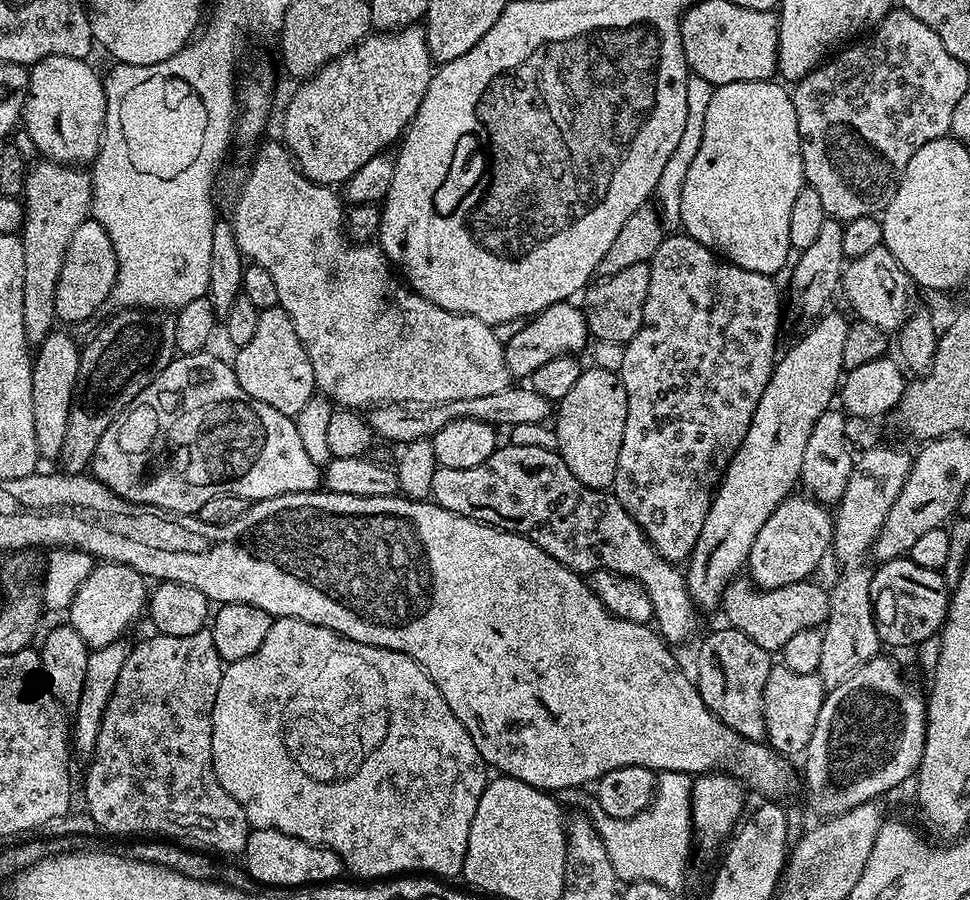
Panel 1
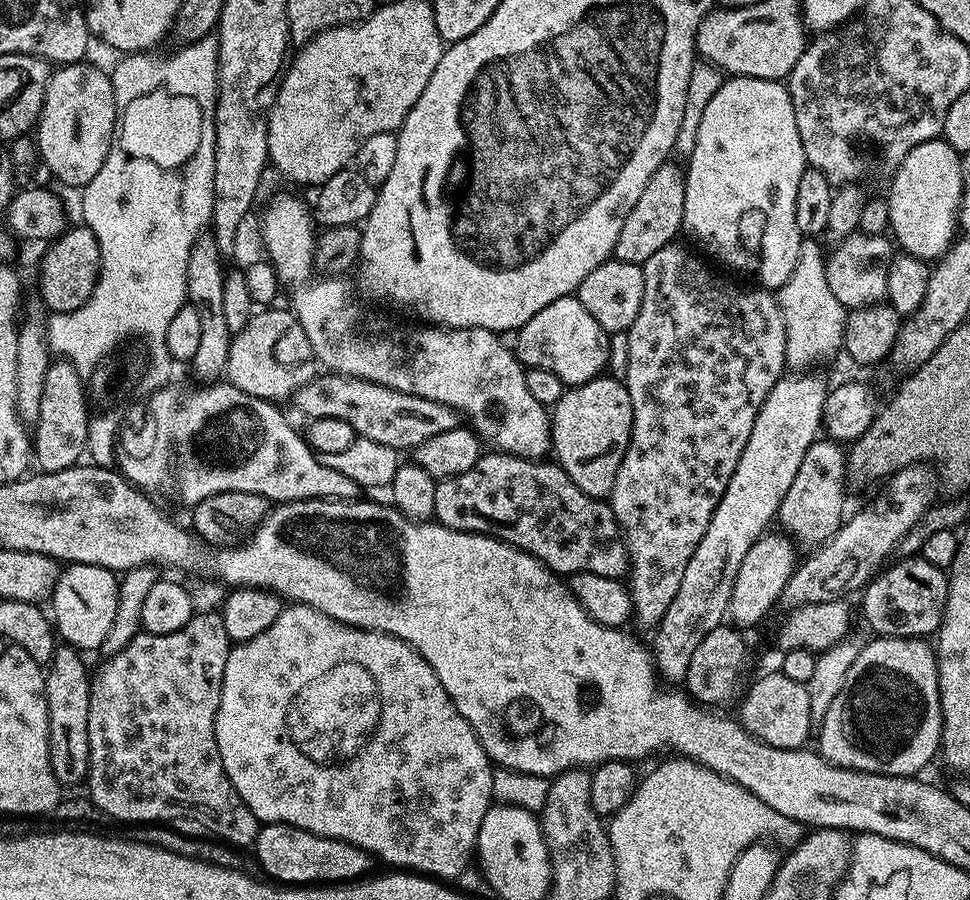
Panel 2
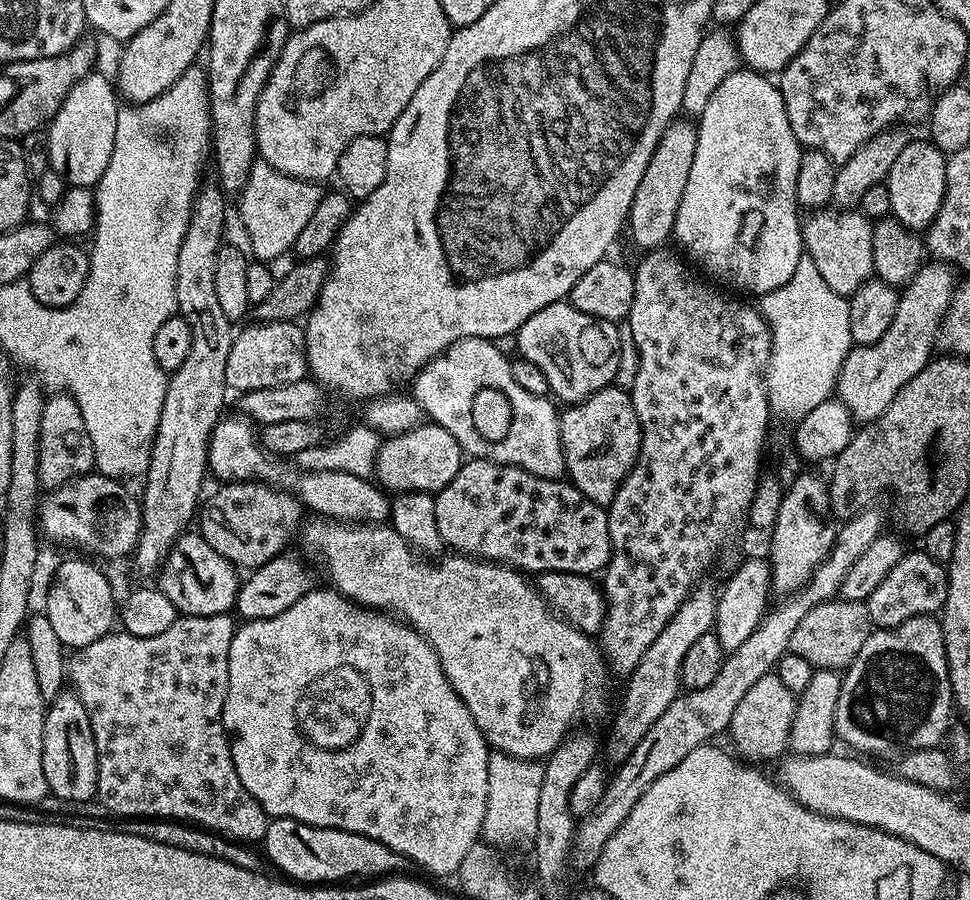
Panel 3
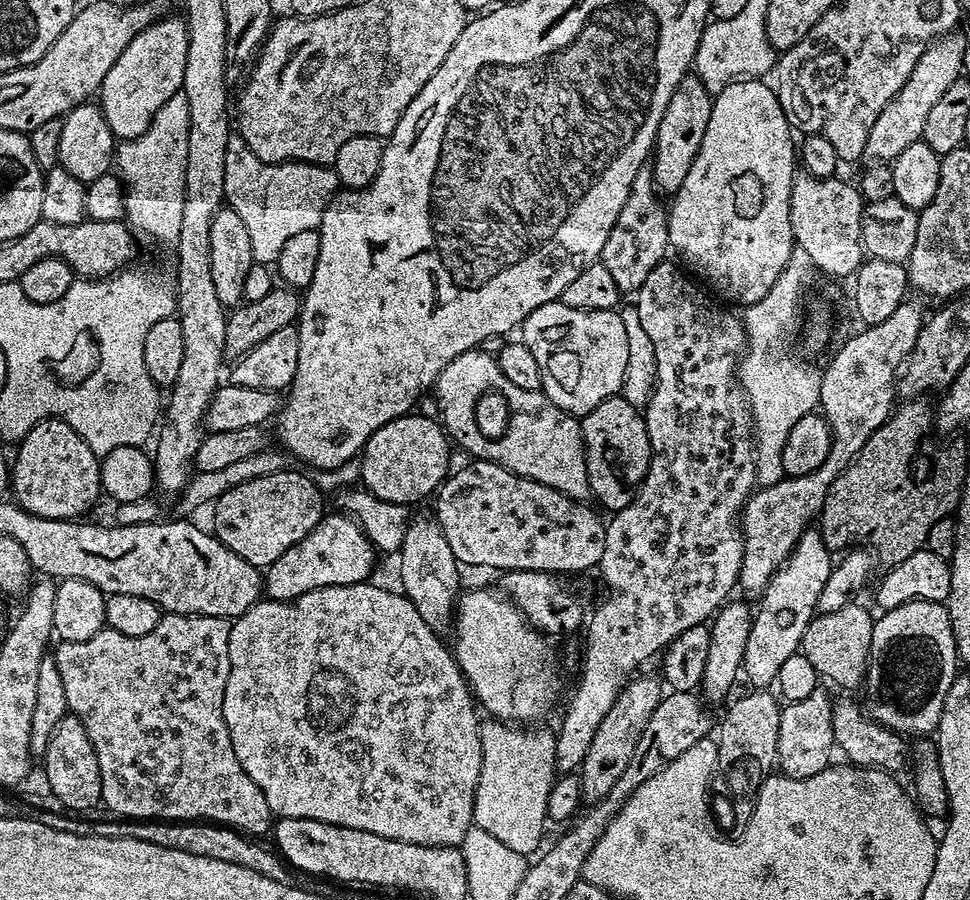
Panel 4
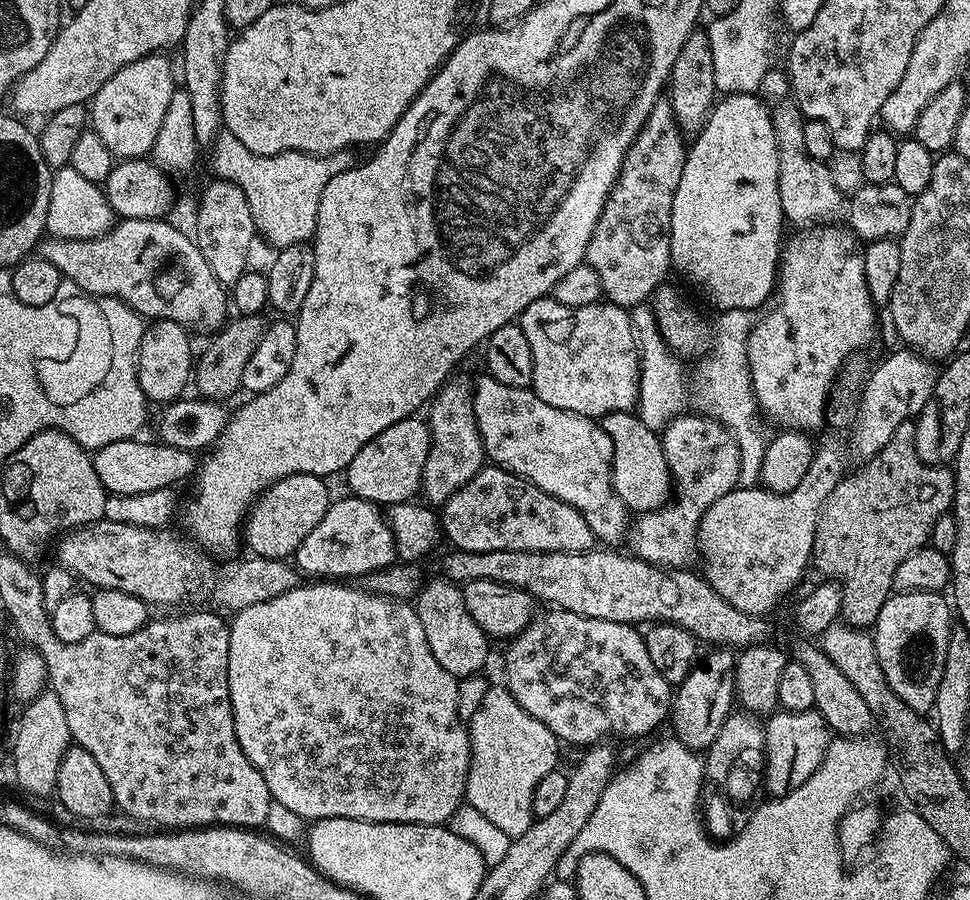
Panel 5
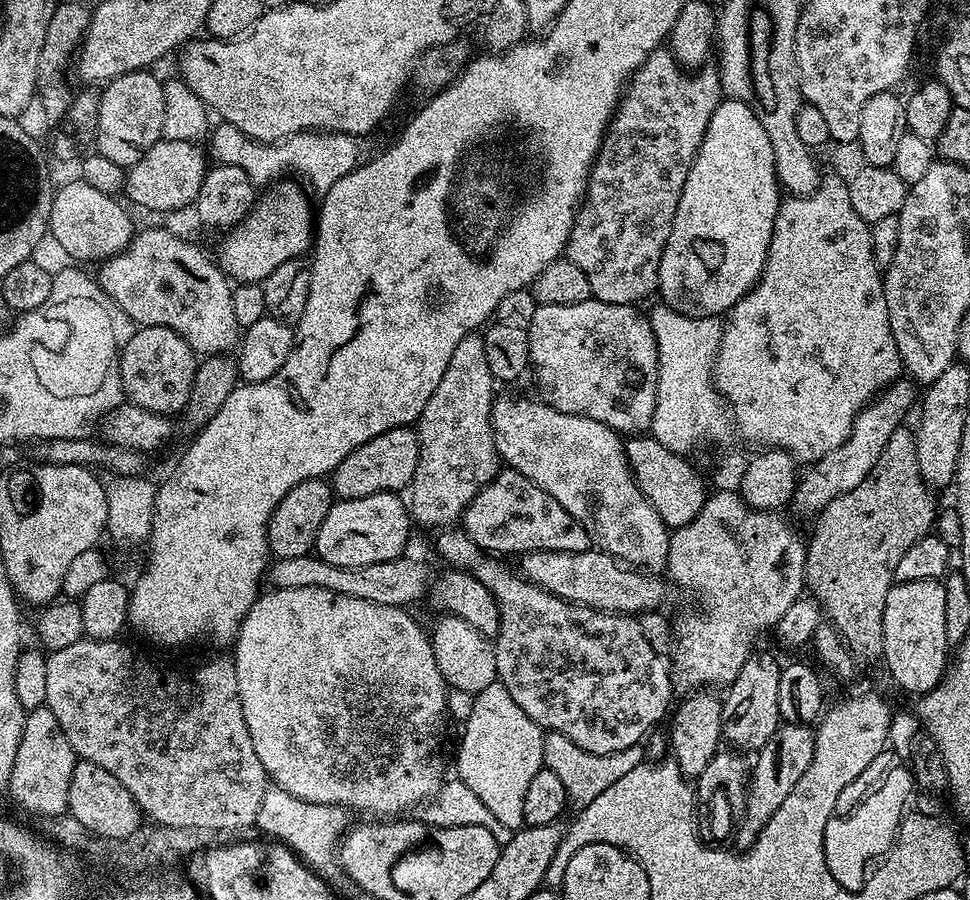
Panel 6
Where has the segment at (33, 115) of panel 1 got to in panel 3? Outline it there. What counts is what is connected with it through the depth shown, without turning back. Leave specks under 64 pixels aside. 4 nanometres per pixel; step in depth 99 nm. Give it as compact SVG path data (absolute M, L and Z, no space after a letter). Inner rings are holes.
M93 70L88 73L87 76L84 76L80 81L69 90L64 99L64 104L54 115L46 128L46 143L48 145L48 167L59 174L61 180L65 185L74 187L74 188L92 188L96 185L97 182L102 178L102 174L106 174L106 166L110 166L110 154L114 154L114 134L118 134L118 114L120 113L121 105L118 101L118 92L114 87L113 81L108 80L103 76L99 70Z

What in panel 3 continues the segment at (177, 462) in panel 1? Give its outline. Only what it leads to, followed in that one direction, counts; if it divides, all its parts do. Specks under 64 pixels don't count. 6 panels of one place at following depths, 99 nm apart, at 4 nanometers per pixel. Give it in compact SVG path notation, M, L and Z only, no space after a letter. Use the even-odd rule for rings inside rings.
M225 415L216 423L216 429L212 431L212 441L208 445L208 470L213 477L217 476L217 481L263 482L278 488L291 490L300 497L303 507L307 511L309 508L312 514L329 520L342 520L349 524L383 524L391 517L392 502L389 493L373 483L371 479L358 477L353 474L339 473L336 470L330 470L329 472L304 472L302 475L300 468L293 466L287 459L264 449L261 437L258 435L253 421L243 415L235 415Z

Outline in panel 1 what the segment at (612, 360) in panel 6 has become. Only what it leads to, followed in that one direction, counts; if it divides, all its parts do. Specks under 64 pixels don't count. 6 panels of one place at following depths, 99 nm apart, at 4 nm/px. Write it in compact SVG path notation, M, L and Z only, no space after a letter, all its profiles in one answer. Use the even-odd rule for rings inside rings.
M565 302L542 310L525 322L518 334L503 343L506 366L513 377L531 377L532 372L542 366L542 362L550 362L550 358L559 356L580 354L587 346L588 340L590 341L588 323L583 311L574 305L575 303Z

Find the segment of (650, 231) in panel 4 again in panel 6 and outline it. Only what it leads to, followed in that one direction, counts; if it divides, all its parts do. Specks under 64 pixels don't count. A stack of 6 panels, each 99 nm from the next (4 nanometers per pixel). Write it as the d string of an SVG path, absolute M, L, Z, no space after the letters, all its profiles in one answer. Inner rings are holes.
M661 46L652 51L646 58L646 62L633 72L630 83L623 93L622 99L613 115L612 122L604 134L604 142L600 145L600 152L596 156L596 162L592 165L592 170L588 174L588 186L584 194L583 201L577 211L576 219L572 222L572 232L568 235L568 247L566 249L566 259L574 262L582 274L590 282L590 290L593 297L602 302L611 304L639 305L639 300L644 300L648 295L657 291L658 266L664 253L664 247L668 241L668 235L674 222L674 214L678 210L678 202L682 194L682 186L686 186L686 174L690 174L690 166L698 154L698 146L702 146L702 138L706 134L706 126L710 126L710 118L714 110L718 110L722 93L720 90L720 73L715 67L701 67L696 71L688 71L680 67L679 62L672 56L667 47Z

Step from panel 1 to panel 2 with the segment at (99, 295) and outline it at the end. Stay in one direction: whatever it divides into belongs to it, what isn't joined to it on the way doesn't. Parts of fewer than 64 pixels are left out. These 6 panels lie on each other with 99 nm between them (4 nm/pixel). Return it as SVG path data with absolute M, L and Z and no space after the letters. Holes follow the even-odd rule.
M83 226L69 227L47 245L40 260L40 293L38 299L49 313L78 310L90 298L100 273L98 238Z

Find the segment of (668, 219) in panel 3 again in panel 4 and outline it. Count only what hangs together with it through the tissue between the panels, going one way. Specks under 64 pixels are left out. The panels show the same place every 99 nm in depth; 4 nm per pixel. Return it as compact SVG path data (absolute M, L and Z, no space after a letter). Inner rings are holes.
M695 74L684 76L678 82L674 94L670 94L666 114L662 114L662 122L658 122L656 142L650 153L652 180L661 193L676 193L686 179L686 174L690 174L690 166L694 166L694 158L698 158L702 138L706 135L706 126L710 123L713 99L713 93L704 89Z

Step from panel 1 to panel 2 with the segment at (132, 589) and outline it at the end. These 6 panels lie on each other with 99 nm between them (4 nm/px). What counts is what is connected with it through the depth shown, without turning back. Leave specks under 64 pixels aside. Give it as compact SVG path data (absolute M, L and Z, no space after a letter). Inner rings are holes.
M68 564L61 571L58 582L50 597L52 612L50 619L54 631L67 647L77 650L99 649L101 642L110 631L114 614L118 610L118 590L120 581L117 573L93 564Z

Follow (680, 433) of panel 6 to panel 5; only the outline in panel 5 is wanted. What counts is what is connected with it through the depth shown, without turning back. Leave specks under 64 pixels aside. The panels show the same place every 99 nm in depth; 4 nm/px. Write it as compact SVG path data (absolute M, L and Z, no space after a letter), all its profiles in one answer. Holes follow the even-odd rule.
M645 302L631 309L632 329L636 331L636 343L640 345L640 399L638 415L646 426L663 430L677 416L685 415L689 410L696 414L711 416L719 424L724 424L731 432L734 442L738 442L740 451L740 482L741 488L754 488L760 484L760 471L766 458L769 437L764 436L762 413L756 403L756 395L752 389L752 375L748 369L748 335L752 333L754 316L749 309L726 310L714 320L714 339L707 353L695 361L696 364L689 374L684 369L685 361L669 348L662 338L660 327L656 321L651 303Z

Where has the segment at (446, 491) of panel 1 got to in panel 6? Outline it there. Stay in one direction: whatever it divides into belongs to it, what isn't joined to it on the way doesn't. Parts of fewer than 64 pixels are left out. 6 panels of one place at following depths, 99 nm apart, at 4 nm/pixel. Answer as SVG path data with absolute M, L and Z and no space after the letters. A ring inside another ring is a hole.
M501 470L496 473L479 494L468 503L468 509L462 517L462 530L477 546L489 554L502 554L500 552L586 552L589 551L590 541L588 532L565 510L546 490L542 490L530 478L521 472Z

